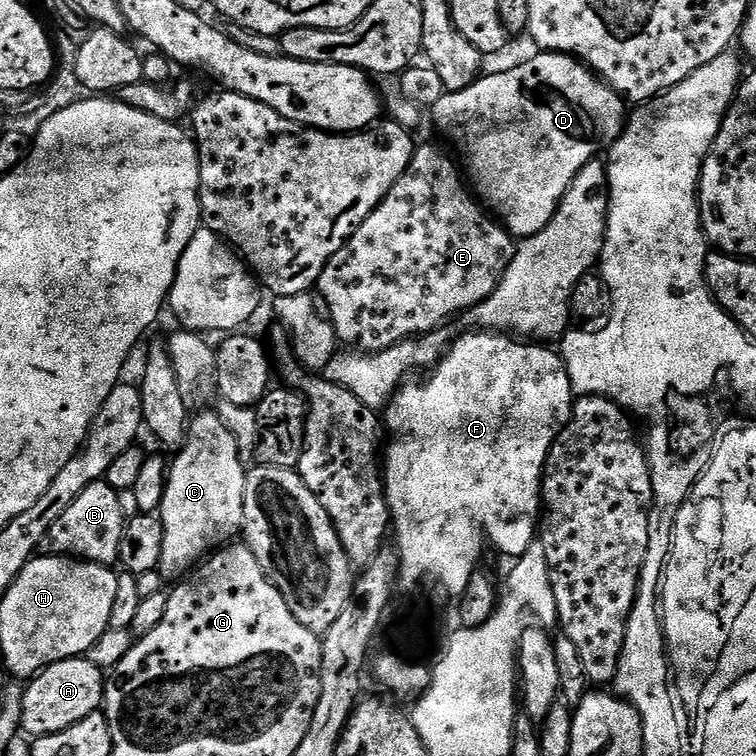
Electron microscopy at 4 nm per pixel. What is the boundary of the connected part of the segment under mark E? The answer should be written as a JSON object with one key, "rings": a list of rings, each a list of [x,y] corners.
{"rings":[[[421,143],[412,155],[412,161],[406,170],[406,174],[402,174],[402,178],[398,178],[398,182],[394,184],[390,190],[390,194],[386,194],[384,201],[372,211],[370,218],[366,218],[366,222],[362,222],[362,226],[358,226],[358,230],[348,239],[346,246],[342,246],[342,250],[338,250],[338,254],[334,254],[334,258],[330,258],[330,262],[326,262],[326,266],[322,270],[318,281],[318,293],[320,292],[325,306],[328,307],[328,312],[326,311],[327,319],[331,321],[341,345],[347,346],[352,350],[371,354],[386,350],[395,344],[400,344],[403,340],[425,336],[427,332],[443,329],[445,327],[444,323],[451,316],[456,316],[459,312],[460,315],[467,313],[468,309],[473,308],[476,304],[482,303],[486,298],[490,298],[493,290],[500,285],[500,280],[503,278],[504,272],[510,266],[510,262],[516,253],[518,247],[517,241],[503,224],[493,219],[481,207],[477,197],[466,187],[457,161],[455,159],[453,160],[442,149],[435,148],[432,144]]]}

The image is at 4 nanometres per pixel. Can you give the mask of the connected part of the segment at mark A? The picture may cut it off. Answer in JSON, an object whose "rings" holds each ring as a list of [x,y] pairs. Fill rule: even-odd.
{"rings":[[[86,658],[54,662],[43,672],[31,677],[30,683],[25,687],[22,718],[20,719],[21,729],[25,733],[28,731],[29,737],[35,738],[46,734],[58,734],[58,730],[66,730],[66,726],[74,726],[74,722],[82,722],[82,718],[86,718],[91,712],[101,711],[105,683],[105,669],[94,666],[94,662],[90,662]]]}

